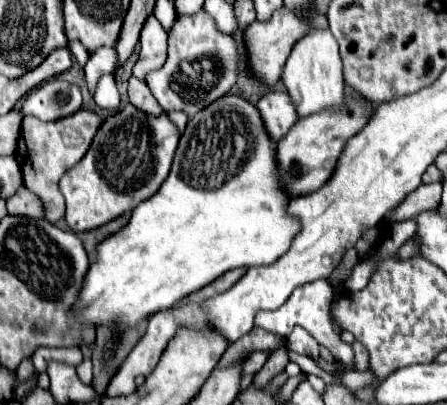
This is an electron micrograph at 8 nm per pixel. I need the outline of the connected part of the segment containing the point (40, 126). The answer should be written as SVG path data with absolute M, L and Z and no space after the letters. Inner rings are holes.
M80 109L74 115L54 121L54 123L42 123L42 121L36 121L34 117L26 117L22 121L16 159L20 161L20 167L24 173L24 185L32 189L32 193L36 193L44 201L46 219L50 223L64 217L64 197L58 189L60 177L86 155L102 123L104 119L98 113L86 111L86 109ZM26 147L28 147L28 157L26 157Z

